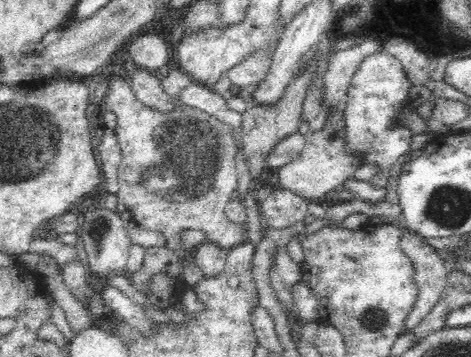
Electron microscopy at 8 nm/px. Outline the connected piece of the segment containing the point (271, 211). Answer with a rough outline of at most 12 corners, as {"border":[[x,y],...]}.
{"border":[[274,188],[260,211],[270,229],[306,218],[311,201]]}

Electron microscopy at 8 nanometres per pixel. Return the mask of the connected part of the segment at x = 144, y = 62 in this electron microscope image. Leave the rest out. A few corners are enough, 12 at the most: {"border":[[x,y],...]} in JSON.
{"border":[[142,33],[130,40],[131,65],[157,73],[170,50],[162,37]]}

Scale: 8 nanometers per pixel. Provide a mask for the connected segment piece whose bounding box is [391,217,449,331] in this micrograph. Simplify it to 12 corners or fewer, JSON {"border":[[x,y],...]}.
{"border":[[391,218],[402,252],[414,267],[418,300],[403,331],[413,330],[437,306],[449,276],[436,250]]}

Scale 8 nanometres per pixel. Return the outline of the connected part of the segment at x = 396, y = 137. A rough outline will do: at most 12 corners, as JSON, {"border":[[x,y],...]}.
{"border":[[380,50],[344,99],[346,151],[384,171],[414,134],[403,64]]}

